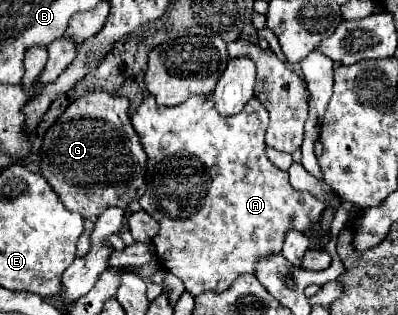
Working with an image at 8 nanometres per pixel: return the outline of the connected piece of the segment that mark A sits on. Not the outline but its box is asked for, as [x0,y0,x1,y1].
[131,94,325,296]

